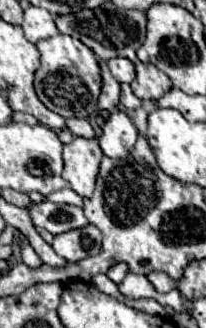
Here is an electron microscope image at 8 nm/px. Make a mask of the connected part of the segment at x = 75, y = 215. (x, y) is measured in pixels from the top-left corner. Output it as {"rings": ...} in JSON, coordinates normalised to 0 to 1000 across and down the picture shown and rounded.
{"rings":[[[252,613],[155,619],[136,631],[136,649],[175,692],[214,692],[252,716],[320,710],[340,698],[388,698],[398,686],[427,686],[427,668],[398,637],[311,625],[311,619],[252,619]]]}

